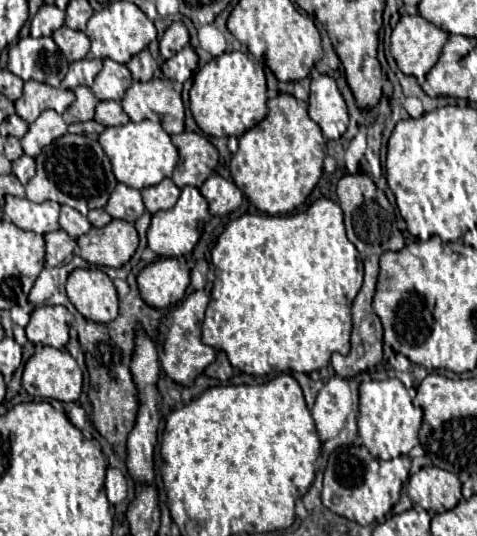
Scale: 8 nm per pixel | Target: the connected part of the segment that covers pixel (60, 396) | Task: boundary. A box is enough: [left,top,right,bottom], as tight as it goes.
[22,346,82,402]

